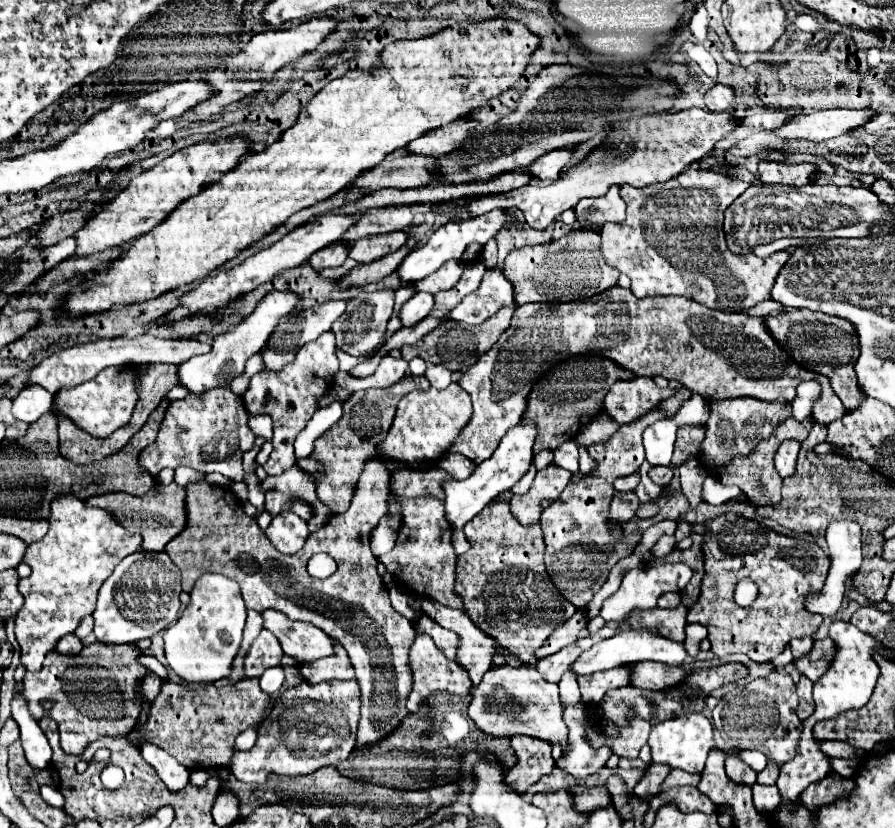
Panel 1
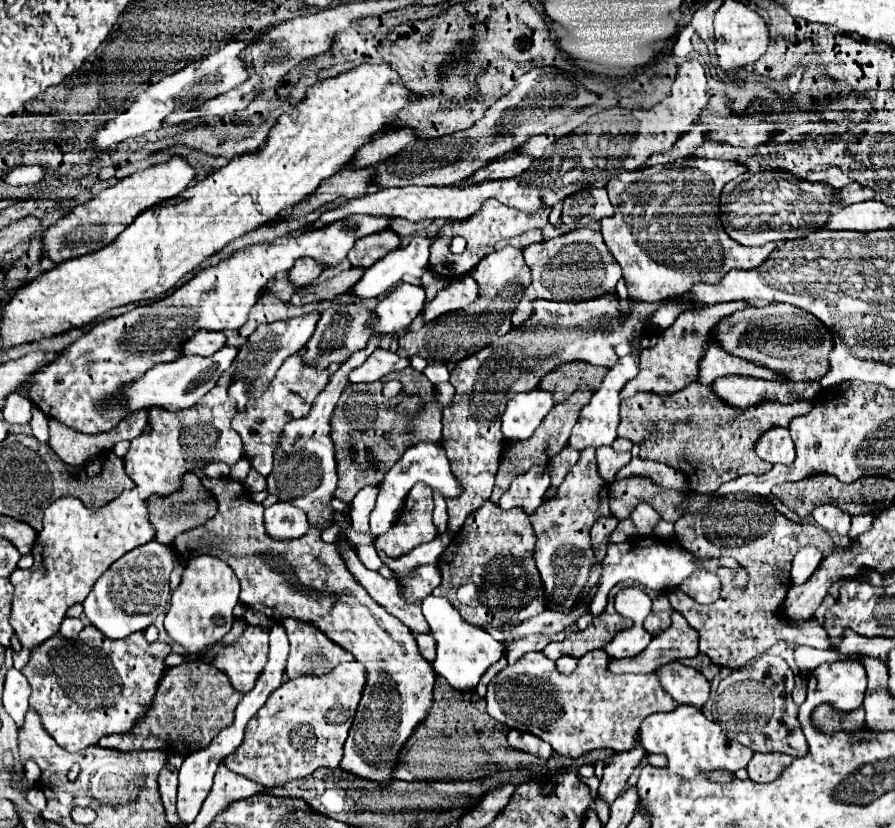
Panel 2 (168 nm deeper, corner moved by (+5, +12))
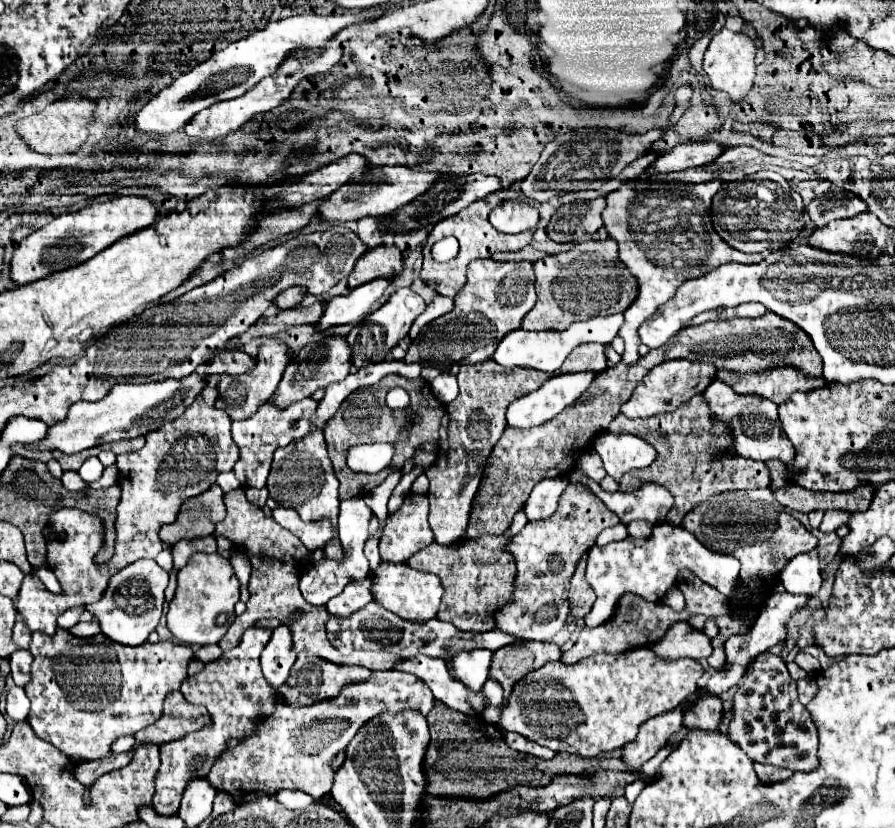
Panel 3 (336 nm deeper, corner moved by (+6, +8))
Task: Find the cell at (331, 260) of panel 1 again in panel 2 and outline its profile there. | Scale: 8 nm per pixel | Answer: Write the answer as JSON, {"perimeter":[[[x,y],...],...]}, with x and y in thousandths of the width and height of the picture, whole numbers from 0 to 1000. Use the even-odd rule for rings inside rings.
{"perimeter":[[[334,313],[330,318],[330,322],[323,327],[321,337],[327,347],[334,349],[334,347],[347,344],[359,332],[359,327],[361,327],[361,322],[356,322],[350,313]]]}

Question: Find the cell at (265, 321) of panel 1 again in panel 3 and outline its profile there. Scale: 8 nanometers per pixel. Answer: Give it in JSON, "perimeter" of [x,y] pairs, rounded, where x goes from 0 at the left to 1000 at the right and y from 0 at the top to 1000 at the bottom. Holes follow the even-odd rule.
{"perimeter":[[[221,450],[210,453],[208,458],[183,458],[181,463],[130,463],[123,475],[112,484],[83,487],[76,496],[76,504],[67,511],[56,513],[51,530],[38,535],[36,542],[65,542],[69,547],[85,547],[105,537],[163,525],[165,521],[177,518],[181,511],[190,511],[201,504],[208,492],[217,487],[228,467],[230,455]]]}

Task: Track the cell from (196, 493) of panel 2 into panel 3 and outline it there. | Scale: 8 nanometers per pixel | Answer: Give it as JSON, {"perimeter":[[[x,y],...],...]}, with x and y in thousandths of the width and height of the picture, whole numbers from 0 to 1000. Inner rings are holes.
{"perimeter":[[[239,583],[226,598],[212,600],[208,607],[203,607],[199,627],[179,639],[179,651],[192,661],[206,649],[221,651],[237,646],[241,632],[246,632],[253,622],[248,598],[250,593]]]}

